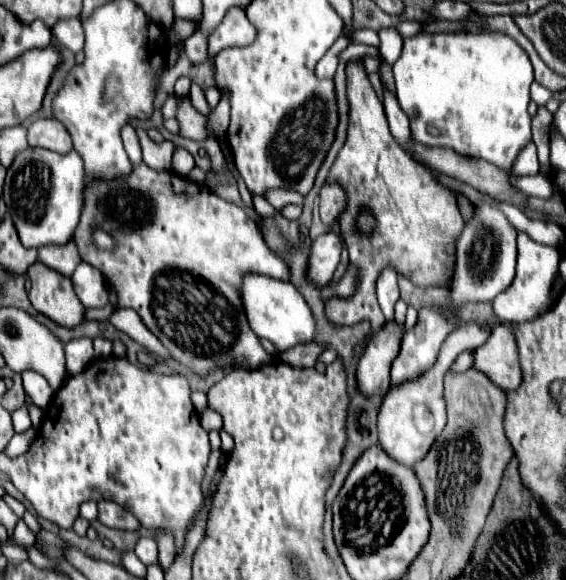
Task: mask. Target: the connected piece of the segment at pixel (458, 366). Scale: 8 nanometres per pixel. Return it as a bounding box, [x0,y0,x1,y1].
[451,352,474,373]

